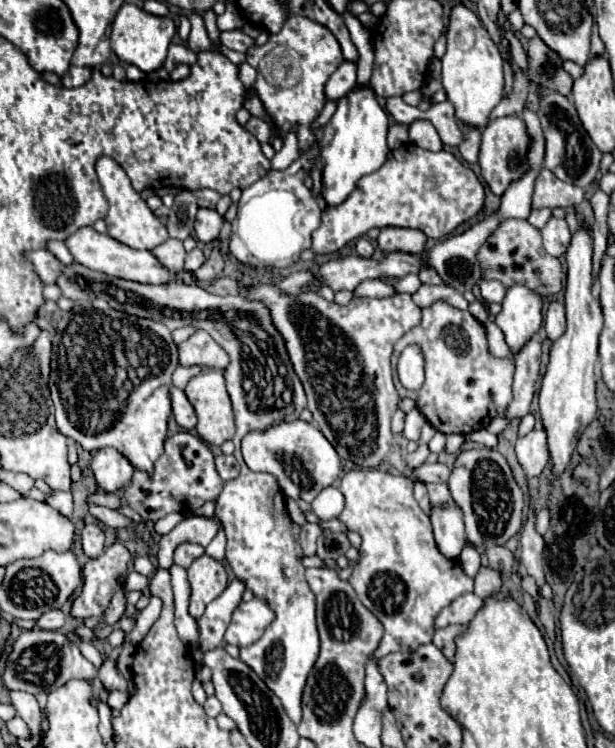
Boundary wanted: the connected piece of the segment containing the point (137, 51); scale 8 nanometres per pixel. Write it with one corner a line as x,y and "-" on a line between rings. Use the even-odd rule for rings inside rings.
123,4
113,20
111,48
121,62
133,64
139,70
149,74
163,66
163,58
167,56
167,48
169,48
173,36
175,36
175,24
171,18
159,18
159,16
153,16
145,10
141,10
135,4

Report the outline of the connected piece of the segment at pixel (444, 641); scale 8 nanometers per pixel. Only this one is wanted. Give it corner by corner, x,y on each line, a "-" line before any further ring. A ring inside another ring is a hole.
465,624
437,628
435,636
433,636
433,644
453,662
453,658
455,658
455,638
459,638
461,634
465,634
465,630
467,630

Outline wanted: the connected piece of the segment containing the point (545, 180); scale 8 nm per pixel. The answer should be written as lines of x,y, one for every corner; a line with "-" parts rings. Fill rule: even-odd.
543,168
535,180
533,208
573,208
585,200
583,188
567,182
559,182
551,170

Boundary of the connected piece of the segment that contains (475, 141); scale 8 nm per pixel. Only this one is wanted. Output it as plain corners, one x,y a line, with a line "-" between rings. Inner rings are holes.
463,130
463,134
467,134
467,142
463,142
463,146
459,146
459,152
461,152
461,156
463,156
465,162
477,164
477,154
479,154
479,130

